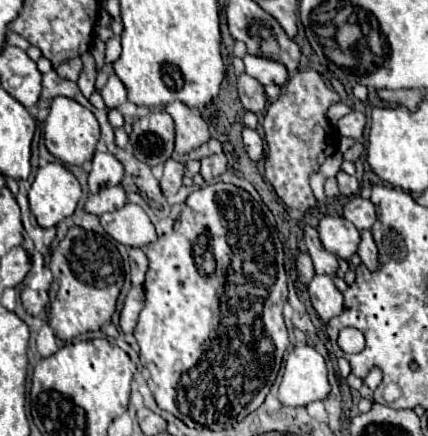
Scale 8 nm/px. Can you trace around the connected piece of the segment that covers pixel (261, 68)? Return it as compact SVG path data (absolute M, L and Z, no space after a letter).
M246 55L244 57L246 63L246 73L254 79L258 79L262 85L268 83L276 83L276 85L284 85L288 79L288 71L282 63L268 59L268 57L256 57L256 55Z

